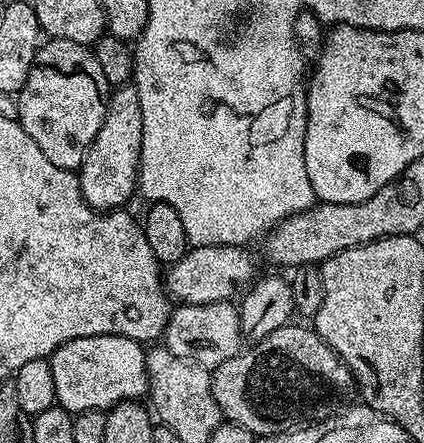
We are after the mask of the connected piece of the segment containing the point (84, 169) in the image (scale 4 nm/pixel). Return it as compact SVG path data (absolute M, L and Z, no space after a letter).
M129 83L111 90L106 102L108 110L98 135L92 140L78 176L84 202L97 211L116 211L131 199L138 189L140 148L142 147L142 103L135 84Z

